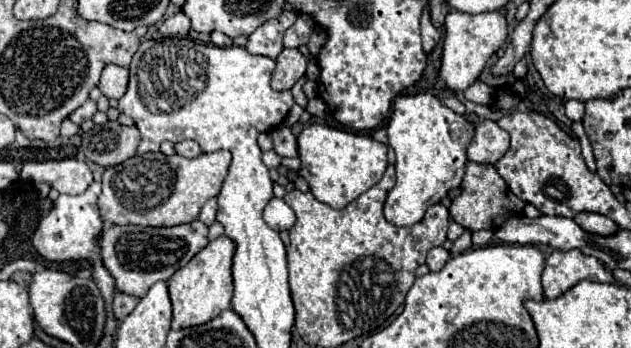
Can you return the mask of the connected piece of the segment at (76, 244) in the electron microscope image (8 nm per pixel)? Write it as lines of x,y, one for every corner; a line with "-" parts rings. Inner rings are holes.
96,181
80,195
58,195
58,199
52,203
50,213
42,217
38,229
32,235
36,251
48,261
90,261
92,275
104,275
106,269
100,261
102,219
96,205
98,195
100,195
100,183

